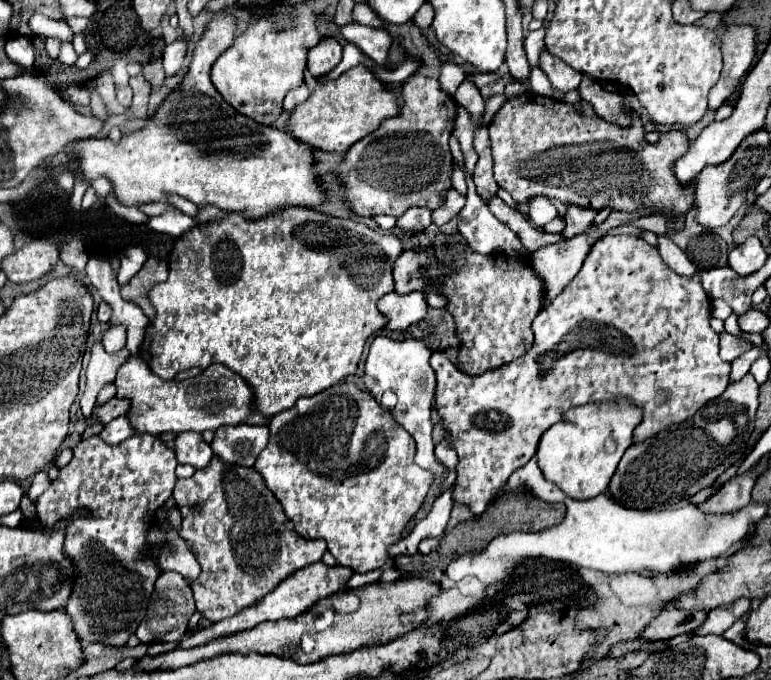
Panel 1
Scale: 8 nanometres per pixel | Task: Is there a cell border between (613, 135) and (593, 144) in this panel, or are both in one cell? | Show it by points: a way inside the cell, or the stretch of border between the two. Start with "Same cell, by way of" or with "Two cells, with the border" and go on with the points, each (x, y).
Same cell, by way of (615, 144)

